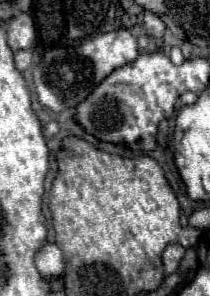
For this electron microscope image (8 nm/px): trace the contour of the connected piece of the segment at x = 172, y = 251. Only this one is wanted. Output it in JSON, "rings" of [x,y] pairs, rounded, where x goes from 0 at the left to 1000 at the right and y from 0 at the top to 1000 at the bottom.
{"rings":[[[805,824],[776,845],[776,865],[767,872],[776,872],[776,899],[786,899],[786,932],[805,932],[805,926],[824,926],[843,912],[871,858],[881,858],[881,845],[852,824]]]}

